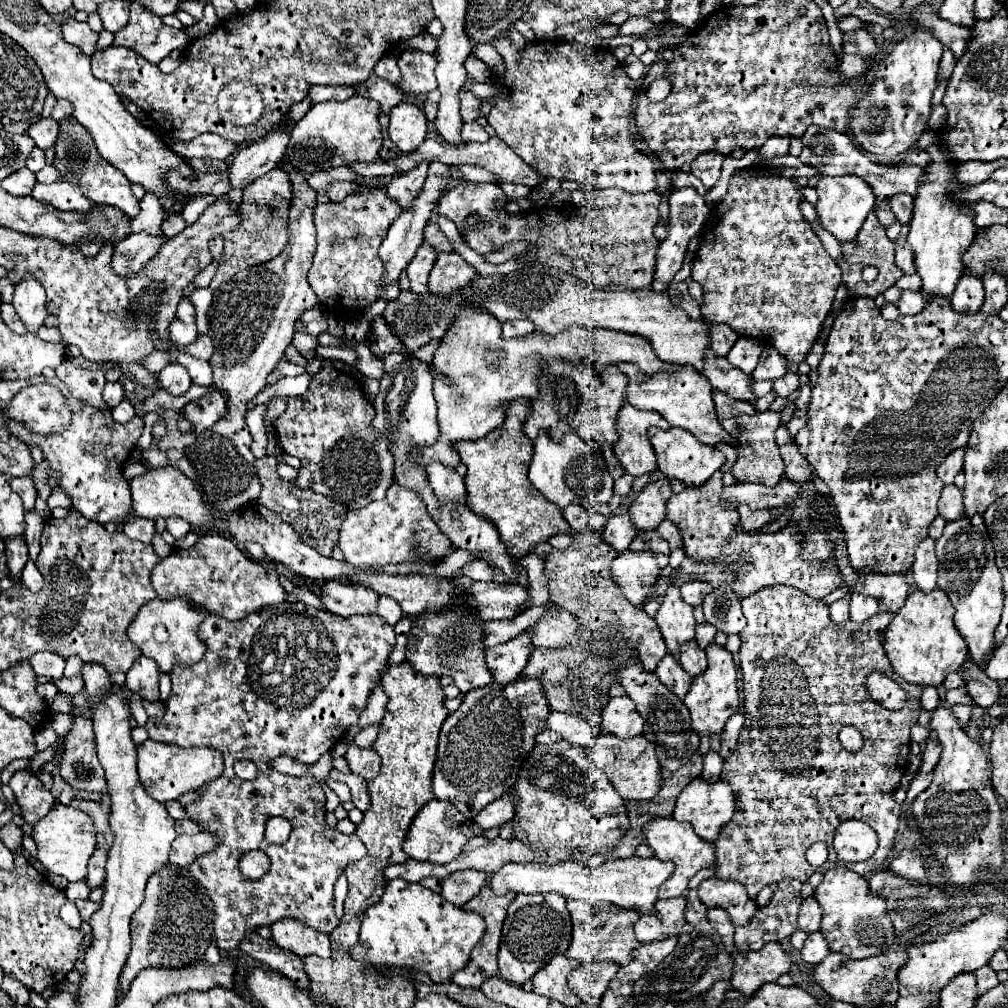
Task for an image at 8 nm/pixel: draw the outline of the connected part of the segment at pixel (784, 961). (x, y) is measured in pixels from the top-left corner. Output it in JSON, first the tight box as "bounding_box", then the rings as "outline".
{"bounding_box":[731,942,789,996],"outline":[[[769,942],[761,950],[747,952],[743,956],[735,954],[731,988],[753,996],[753,992],[763,984],[775,982],[781,974],[787,974],[789,966],[789,956],[777,942]]]}

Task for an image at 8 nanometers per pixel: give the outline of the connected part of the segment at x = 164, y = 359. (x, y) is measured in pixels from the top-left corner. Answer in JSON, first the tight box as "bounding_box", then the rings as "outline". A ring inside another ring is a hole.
{"bounding_box":[141,350,171,374],"outline":[[[155,350],[153,356],[147,356],[145,360],[141,360],[141,366],[147,368],[149,372],[157,374],[157,372],[159,372],[167,362],[169,362],[169,358],[171,358],[169,352],[159,352],[159,350]]]}

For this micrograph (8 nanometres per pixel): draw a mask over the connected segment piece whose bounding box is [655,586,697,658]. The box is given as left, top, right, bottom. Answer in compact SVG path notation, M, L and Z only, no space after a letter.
M669 588L665 594L663 604L659 606L659 612L655 616L655 622L661 630L661 636L667 644L667 652L677 658L677 652L681 652L681 646L695 638L695 618L693 608L685 604L679 596L679 588Z

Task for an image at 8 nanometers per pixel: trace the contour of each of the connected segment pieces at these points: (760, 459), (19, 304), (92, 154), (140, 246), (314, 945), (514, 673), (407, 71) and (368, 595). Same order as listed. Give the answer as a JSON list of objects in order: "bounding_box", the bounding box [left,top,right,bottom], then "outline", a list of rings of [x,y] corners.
[{"bounding_box":[731,412,783,486],"outline":[[[755,412],[755,414],[741,414],[735,418],[739,432],[733,436],[731,444],[737,446],[737,462],[733,464],[731,472],[741,482],[755,482],[763,486],[777,486],[783,476],[783,460],[779,454],[779,446],[775,442],[775,430],[779,428],[779,412]]]},{"bounding_box":[13,276,49,332],"outline":[[[25,276],[17,284],[15,296],[13,296],[13,306],[15,306],[21,322],[25,324],[27,332],[37,332],[45,324],[45,318],[49,316],[45,290],[33,276]]]},{"bounding_box":[53,118,139,218],"outline":[[[73,118],[67,122],[59,122],[59,136],[55,142],[55,162],[53,166],[57,168],[59,176],[63,182],[69,182],[73,186],[79,186],[83,190],[83,196],[89,198],[95,204],[109,204],[109,206],[117,206],[121,208],[125,214],[129,214],[131,218],[139,214],[139,202],[137,198],[131,194],[131,182],[125,180],[123,172],[117,172],[117,168],[105,164],[105,160],[101,160],[101,154],[97,154],[97,148],[93,144],[93,138],[89,136],[89,132],[85,132],[85,128],[81,128],[81,124]]]},{"bounding_box":[113,232,163,276],"outline":[[[141,232],[127,236],[113,246],[113,272],[117,276],[135,276],[155,256],[153,252],[159,252],[163,242],[163,234],[149,236]]]},{"bounding_box":[271,920,331,958],"outline":[[[279,920],[277,924],[273,924],[271,940],[279,948],[285,948],[301,958],[309,954],[315,954],[321,958],[331,956],[331,942],[327,934],[317,932],[299,920]]]},{"bounding_box":[485,632,531,684],"outline":[[[523,632],[513,640],[487,650],[485,660],[489,664],[489,670],[493,672],[493,682],[509,684],[519,678],[529,660],[529,644],[531,638],[527,632]]]},{"bounding_box":[399,50,437,96],"outline":[[[405,50],[399,58],[399,68],[403,72],[401,90],[405,94],[423,96],[437,88],[435,78],[435,66],[437,58],[431,54],[425,54],[421,50]]]},{"bounding_box":[323,582,379,616],"outline":[[[325,582],[323,584],[323,604],[329,612],[337,616],[355,616],[355,614],[373,614],[377,608],[379,596],[361,588],[361,584],[341,584]]]}]

